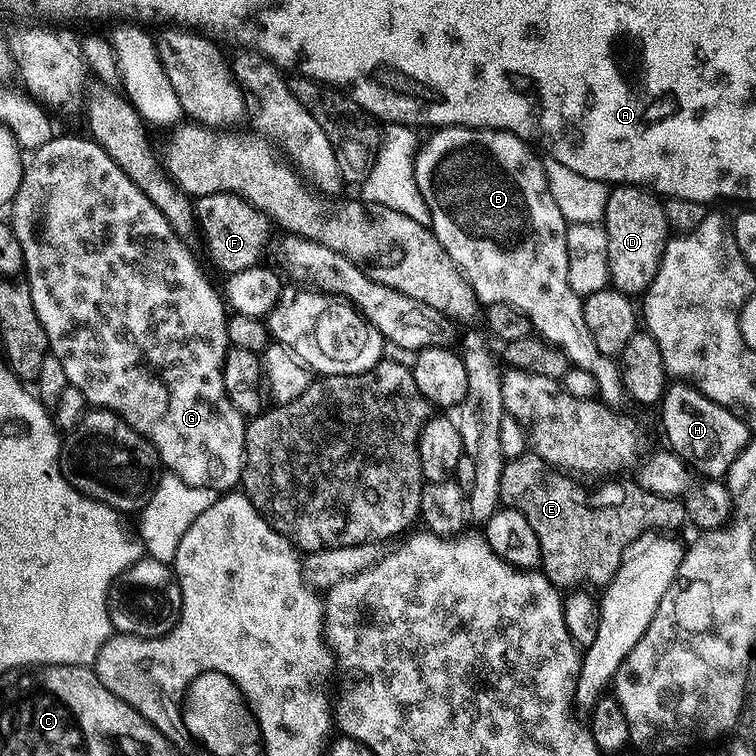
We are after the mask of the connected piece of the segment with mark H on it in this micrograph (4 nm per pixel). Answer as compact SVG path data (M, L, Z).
M687 382L669 383L658 411L664 423L664 436L668 439L667 447L704 478L727 477L730 466L750 442L748 426L743 420L739 420L729 408L703 396Z

